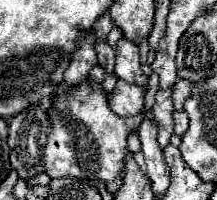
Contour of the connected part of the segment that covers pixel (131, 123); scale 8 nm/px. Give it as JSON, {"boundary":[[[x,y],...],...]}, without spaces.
{"boundary":[[[153,72],[148,78],[148,90],[145,94],[144,110],[140,116],[132,118],[120,118],[114,116],[114,112],[108,108],[108,98],[106,92],[98,86],[92,88],[90,84],[82,84],[74,90],[66,90],[64,84],[60,84],[54,92],[56,96],[56,106],[50,114],[52,118],[52,130],[48,136],[48,144],[44,150],[44,170],[50,178],[62,178],[62,176],[72,176],[72,178],[96,178],[100,182],[112,182],[120,178],[126,172],[126,158],[128,158],[128,146],[126,138],[130,130],[134,130],[140,122],[142,116],[152,109],[155,104],[155,96],[158,91],[159,78]]]}

